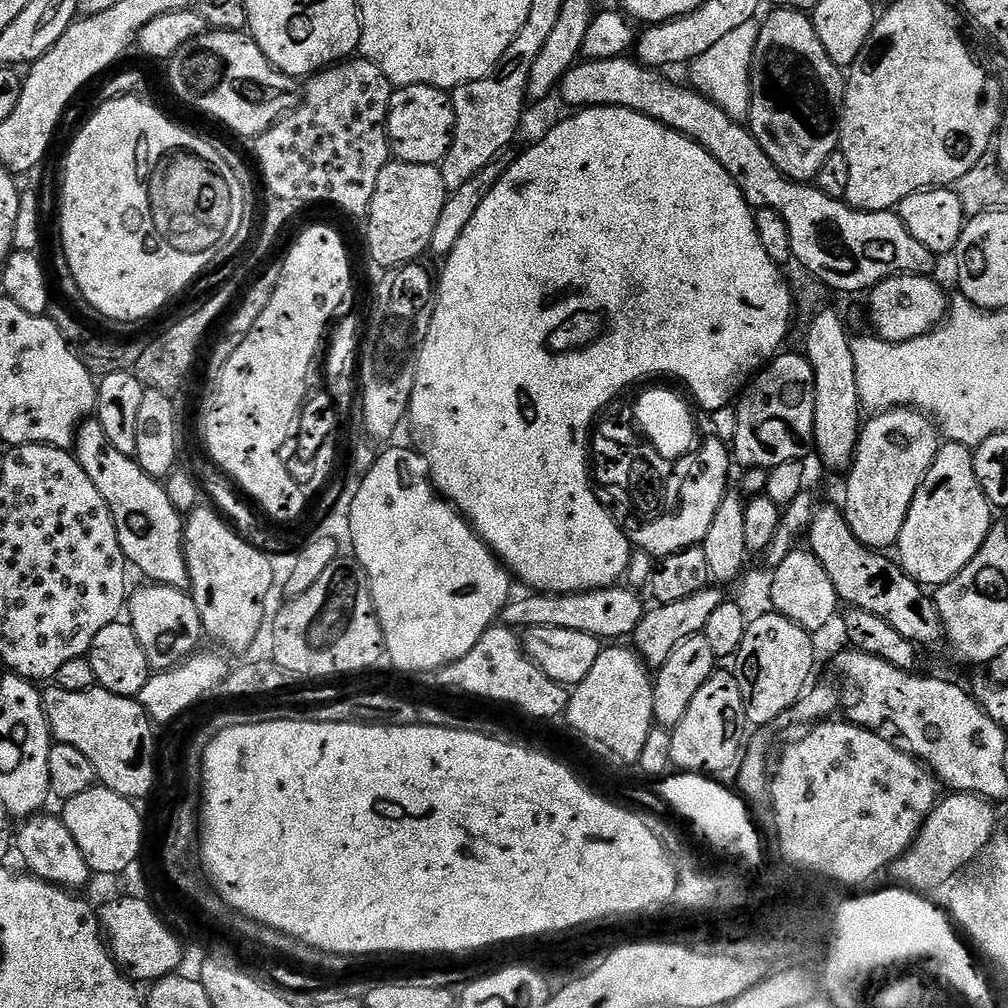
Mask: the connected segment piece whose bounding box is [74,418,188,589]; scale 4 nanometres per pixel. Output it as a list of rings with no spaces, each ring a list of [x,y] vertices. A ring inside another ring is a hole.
[[[89,418],[80,425],[76,432],[74,445],[76,460],[86,470],[90,482],[98,486],[98,494],[106,498],[106,506],[110,506],[110,514],[114,518],[114,526],[118,534],[118,542],[124,551],[124,559],[133,569],[136,568],[142,575],[148,576],[149,581],[175,588],[188,588],[188,560],[184,557],[184,520],[182,514],[170,502],[168,489],[157,477],[146,474],[135,458],[121,454],[106,438],[106,430],[94,418]]]

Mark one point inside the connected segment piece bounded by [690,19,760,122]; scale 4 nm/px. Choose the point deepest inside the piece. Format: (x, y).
(724, 73)

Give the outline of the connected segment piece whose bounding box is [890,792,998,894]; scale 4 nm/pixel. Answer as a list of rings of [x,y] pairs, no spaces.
[[[952,792],[941,799],[932,813],[924,819],[912,845],[891,866],[890,875],[897,885],[921,894],[932,894],[951,876],[956,876],[972,859],[979,857],[992,843],[996,829],[993,801],[985,800],[975,792]]]

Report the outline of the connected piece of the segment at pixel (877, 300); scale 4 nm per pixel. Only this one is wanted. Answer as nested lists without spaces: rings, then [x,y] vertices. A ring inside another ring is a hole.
[[[931,275],[926,276],[889,276],[871,289],[867,297],[872,307],[872,324],[875,335],[882,340],[901,344],[919,336],[925,336],[938,324],[944,322],[948,315],[949,297],[932,281]]]

